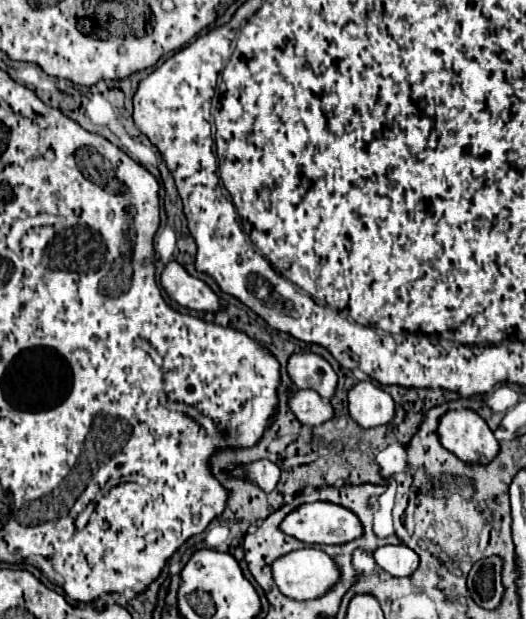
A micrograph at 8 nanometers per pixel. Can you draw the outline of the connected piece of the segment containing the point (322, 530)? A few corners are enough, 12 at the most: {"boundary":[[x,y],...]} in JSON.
{"boundary":[[297,506],[279,530],[305,544],[345,544],[363,534],[351,510]]}

